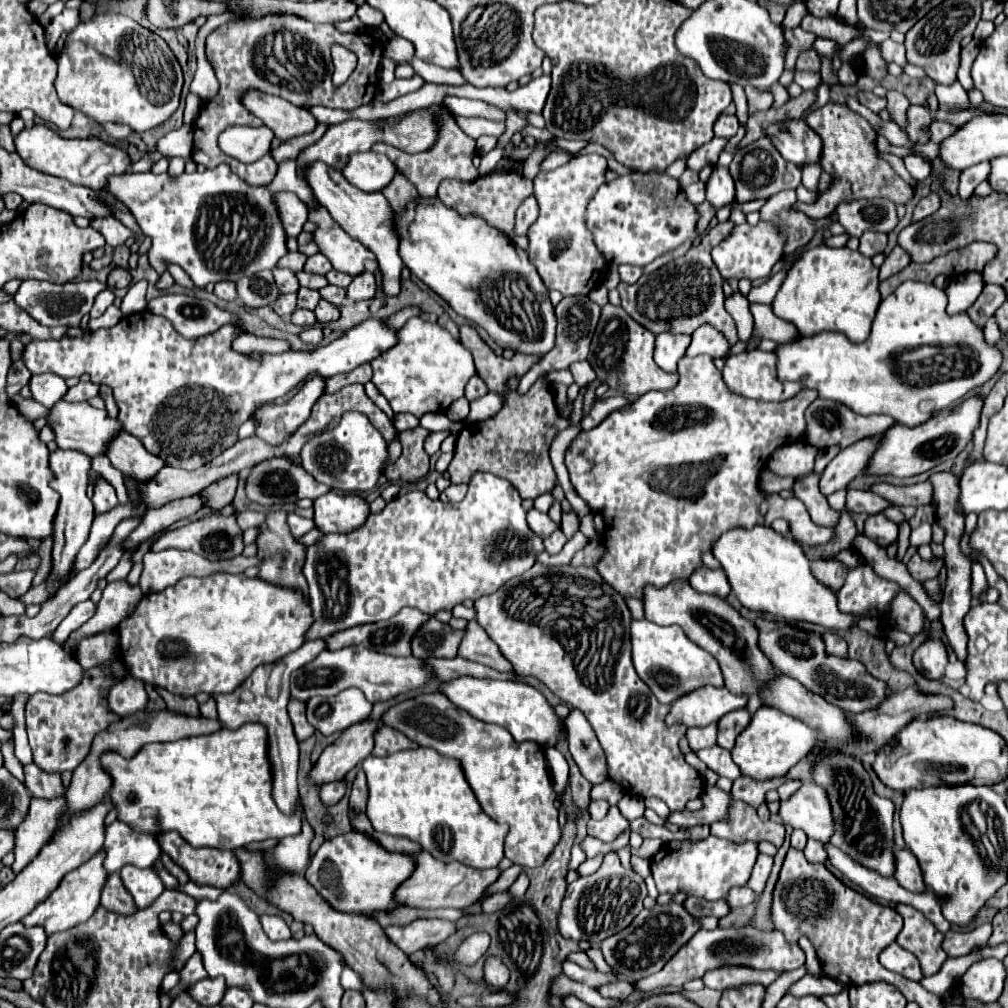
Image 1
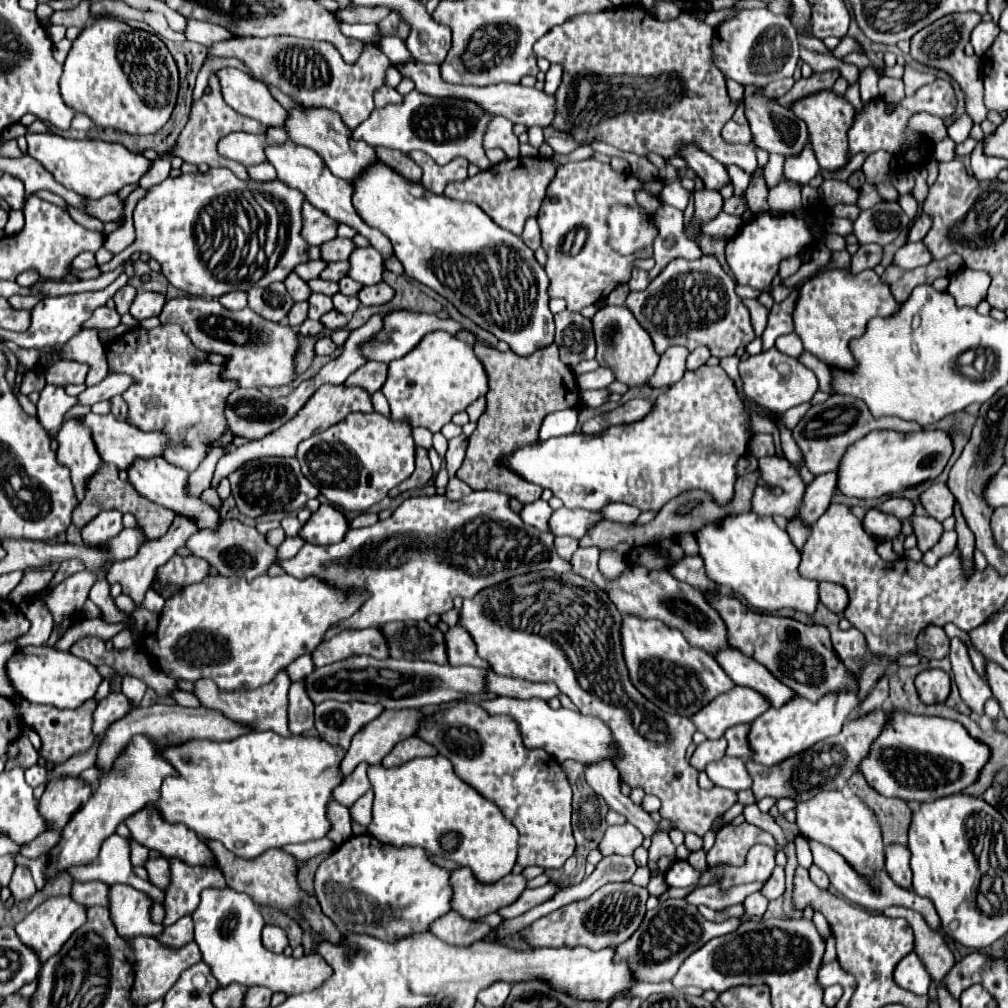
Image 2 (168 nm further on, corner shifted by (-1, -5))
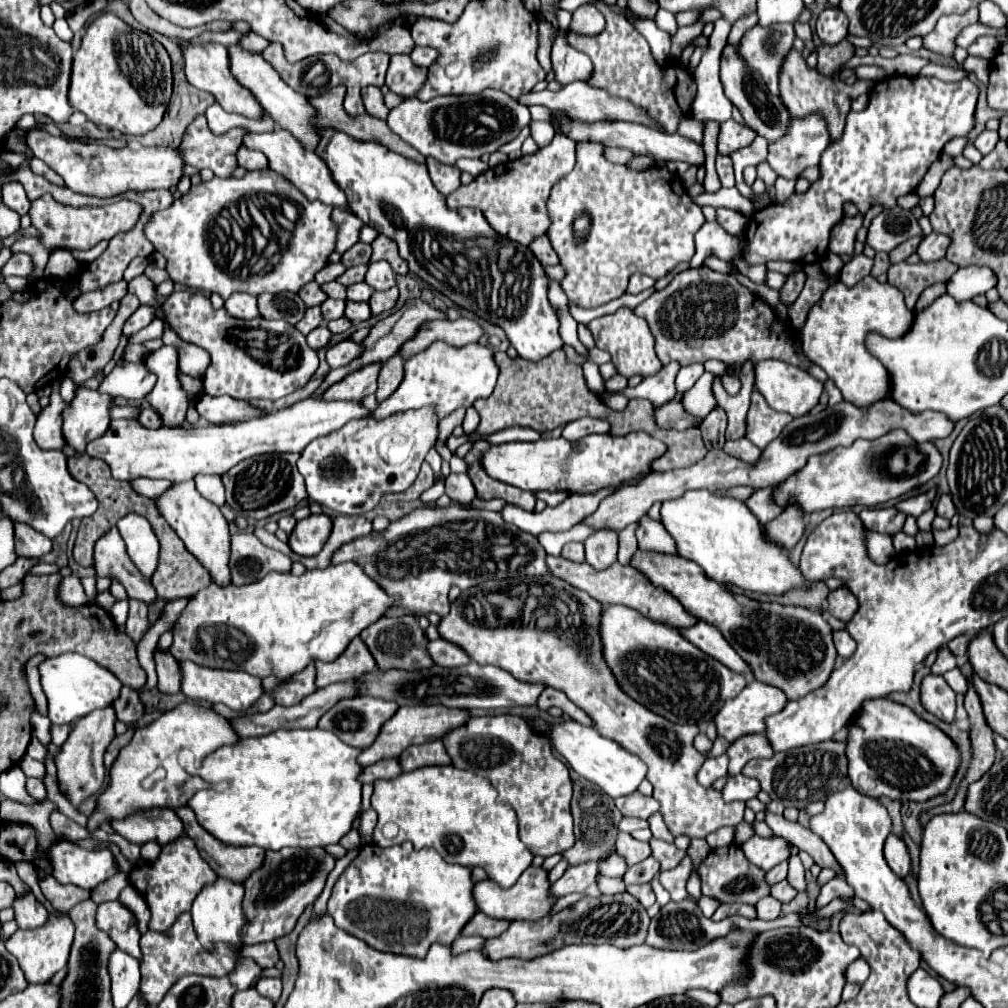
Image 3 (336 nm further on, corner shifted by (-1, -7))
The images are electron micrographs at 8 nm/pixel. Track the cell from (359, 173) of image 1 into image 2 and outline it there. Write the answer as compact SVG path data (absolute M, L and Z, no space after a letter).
M325 107L289 109L287 111L287 121L285 121L285 131L287 131L287 135L293 143L313 149L325 161L325 165L331 169L333 175L337 175L341 179L347 179L347 181L353 181L371 163L377 161L377 155L375 155L373 147L365 145L363 141L353 141L353 137L349 137L351 129L341 121L341 115L333 113L331 109L325 109Z

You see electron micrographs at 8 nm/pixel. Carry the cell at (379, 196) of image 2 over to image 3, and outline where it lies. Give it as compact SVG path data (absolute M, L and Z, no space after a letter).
M327 129L325 135L321 135L321 147L317 147L315 153L325 159L333 171L333 179L349 199L349 209L365 225L373 227L381 235L387 235L399 245L399 255L409 263L411 273L421 277L435 291L447 295L455 305L501 327L509 343L517 349L519 357L539 361L551 351L561 349L563 339L559 337L559 321L547 301L549 279L539 259L529 247L513 243L511 239L493 231L479 209L449 209L445 195L435 189L425 163L413 163L411 159L405 159L375 141L355 141L335 129Z

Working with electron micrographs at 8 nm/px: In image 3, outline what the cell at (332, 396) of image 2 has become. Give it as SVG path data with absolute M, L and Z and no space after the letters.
M377 363L363 367L361 371L355 371L351 375L347 375L343 381L331 385L321 399L323 401L355 401L355 403L363 403L363 399L367 395L373 395L377 389L377 373L379 373Z

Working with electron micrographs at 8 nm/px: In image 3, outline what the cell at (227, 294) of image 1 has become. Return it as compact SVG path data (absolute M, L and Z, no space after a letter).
M233 293L225 301L225 309L229 315L239 317L239 319L253 319L259 315L257 311L257 297L247 295L247 293Z

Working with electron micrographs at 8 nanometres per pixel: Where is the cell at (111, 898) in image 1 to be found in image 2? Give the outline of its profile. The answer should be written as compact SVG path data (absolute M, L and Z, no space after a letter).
M73 881L69 895L73 897L73 901L85 907L91 907L91 905L107 907L107 893L109 893L109 885L101 881L91 881L91 883Z

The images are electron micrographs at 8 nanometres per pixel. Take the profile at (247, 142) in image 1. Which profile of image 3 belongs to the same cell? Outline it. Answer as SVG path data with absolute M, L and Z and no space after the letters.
M245 145L239 147L237 151L237 161L239 161L239 167L245 167L247 171L251 169L261 169L261 167L269 167L265 155L261 151L253 151L253 149L247 149Z

